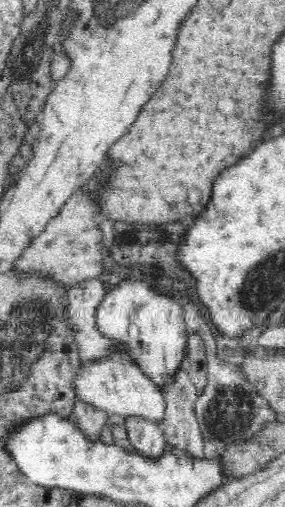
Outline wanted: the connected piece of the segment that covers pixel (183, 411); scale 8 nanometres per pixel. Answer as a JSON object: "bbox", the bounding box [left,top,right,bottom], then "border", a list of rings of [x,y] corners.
{"bbox":[160,362,204,456],"border":[[[183,362],[172,380],[163,385],[166,413],[160,422],[164,423],[168,446],[184,448],[192,456],[204,456],[203,438],[194,415],[194,404],[199,395],[187,369],[187,362]]]}

